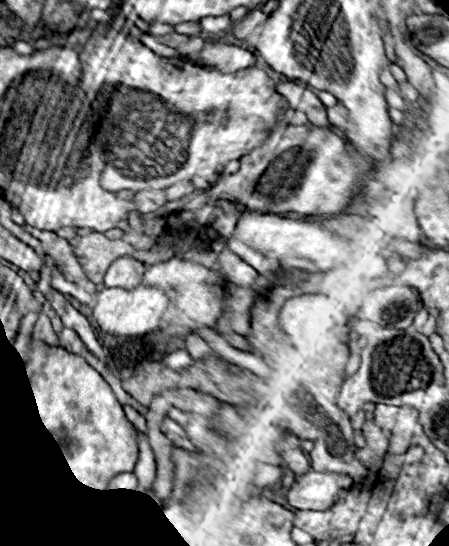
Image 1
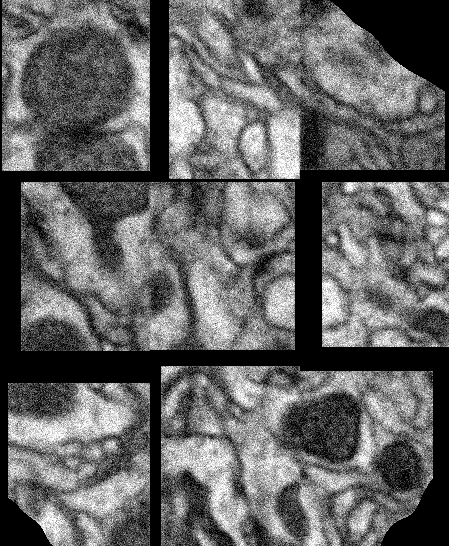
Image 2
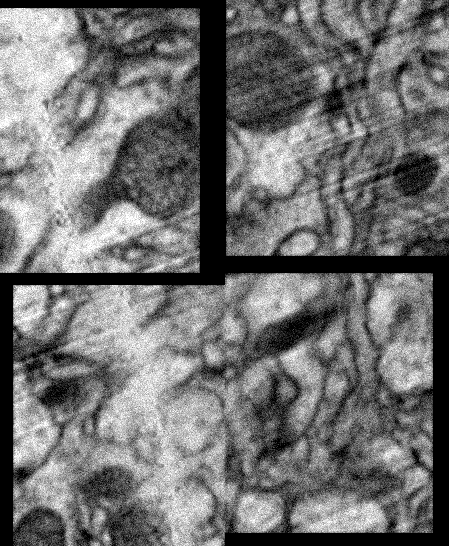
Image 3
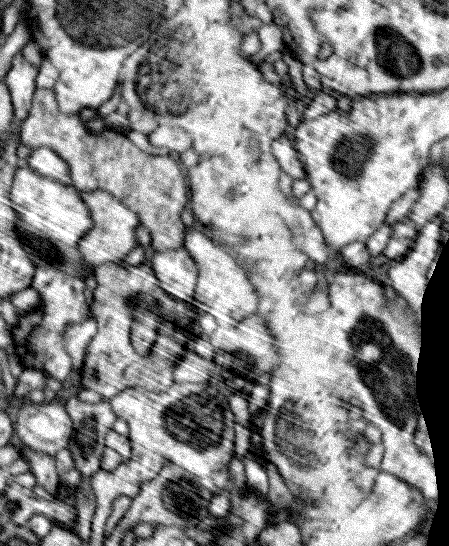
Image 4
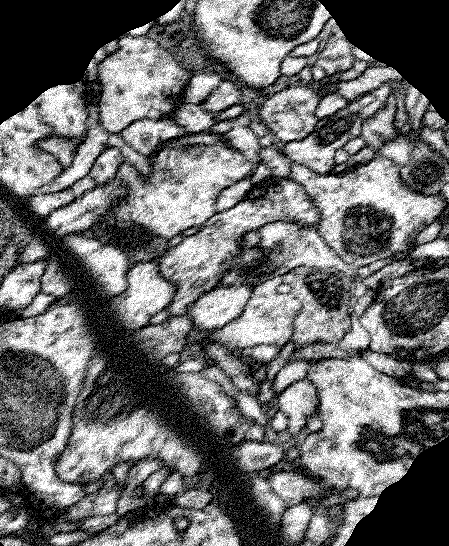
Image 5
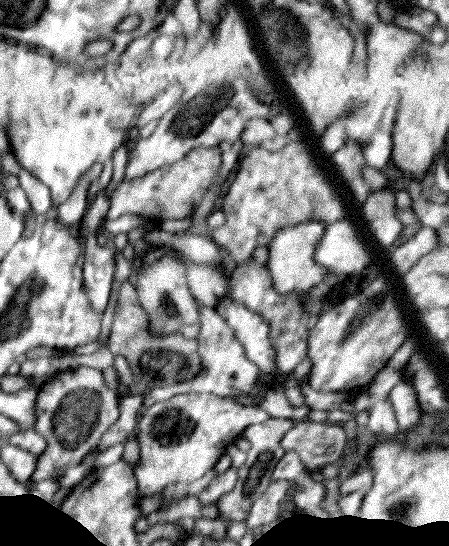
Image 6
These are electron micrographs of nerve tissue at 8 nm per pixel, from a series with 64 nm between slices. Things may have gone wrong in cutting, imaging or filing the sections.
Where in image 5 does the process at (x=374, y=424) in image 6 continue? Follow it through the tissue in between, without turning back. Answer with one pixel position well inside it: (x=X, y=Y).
(x=223, y=95)

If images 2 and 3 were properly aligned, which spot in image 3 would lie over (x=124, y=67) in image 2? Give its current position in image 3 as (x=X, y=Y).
(x=299, y=114)

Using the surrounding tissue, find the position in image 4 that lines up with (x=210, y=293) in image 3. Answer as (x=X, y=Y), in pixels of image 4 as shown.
(x=144, y=191)

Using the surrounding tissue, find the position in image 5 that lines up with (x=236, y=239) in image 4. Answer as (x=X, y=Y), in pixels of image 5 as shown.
(x=219, y=368)

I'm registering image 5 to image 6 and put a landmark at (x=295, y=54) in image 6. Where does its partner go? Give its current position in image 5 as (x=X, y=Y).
(x=10, y=383)

